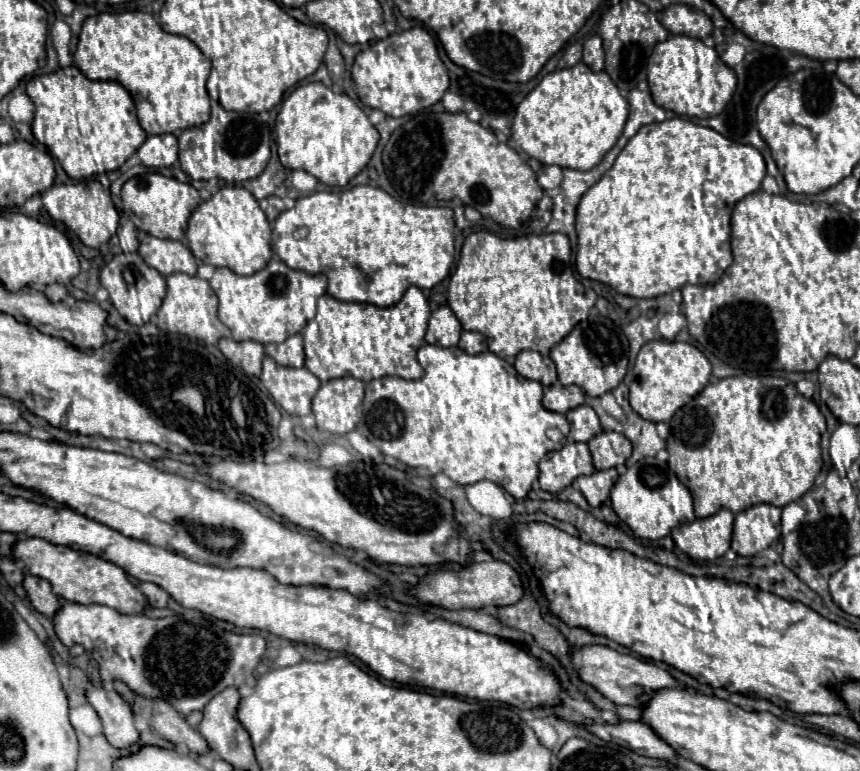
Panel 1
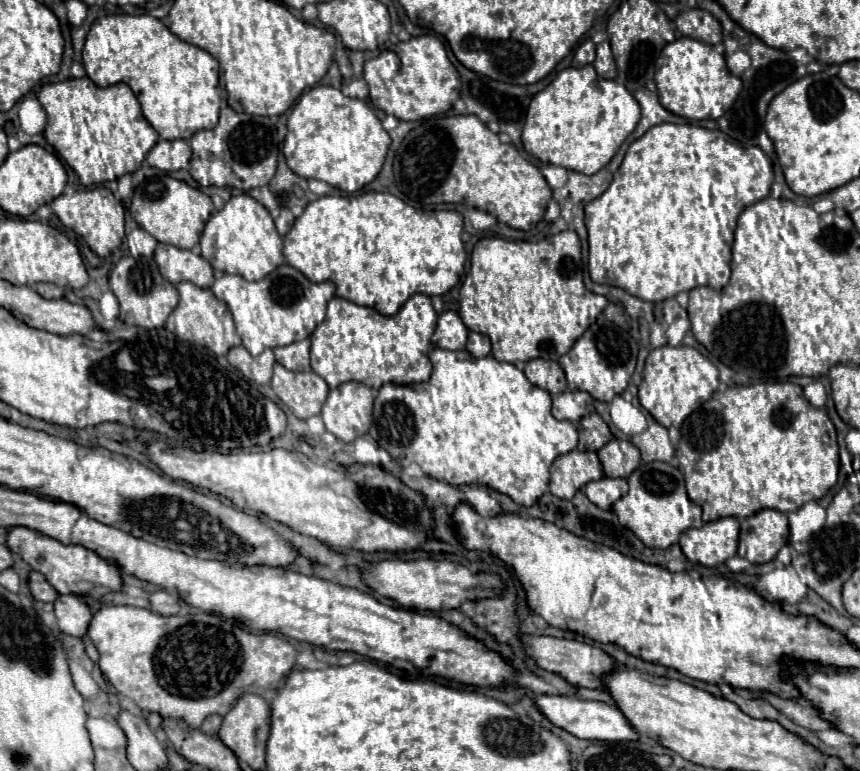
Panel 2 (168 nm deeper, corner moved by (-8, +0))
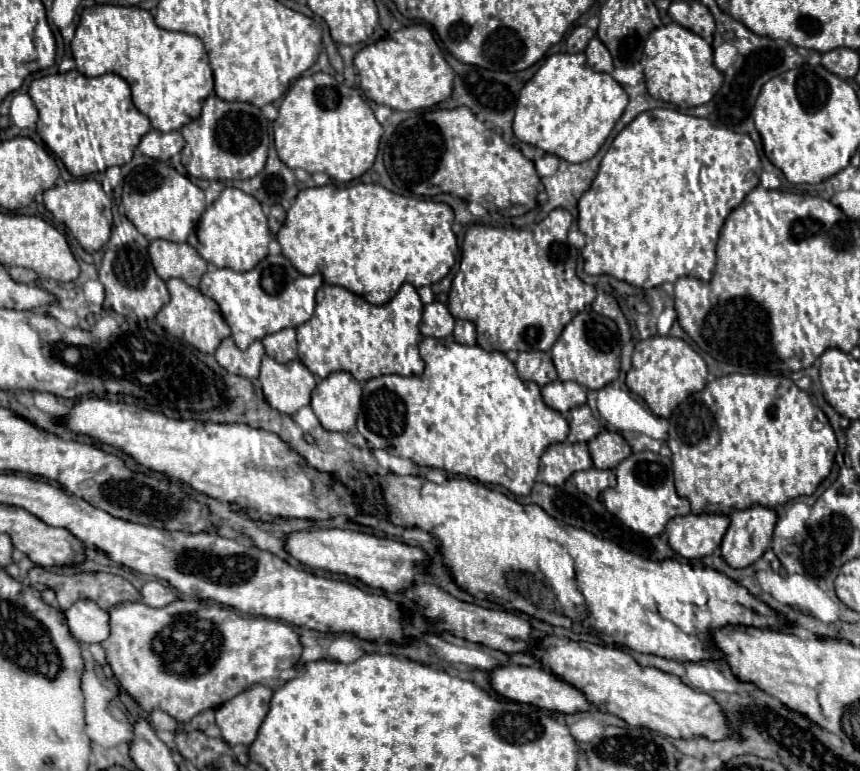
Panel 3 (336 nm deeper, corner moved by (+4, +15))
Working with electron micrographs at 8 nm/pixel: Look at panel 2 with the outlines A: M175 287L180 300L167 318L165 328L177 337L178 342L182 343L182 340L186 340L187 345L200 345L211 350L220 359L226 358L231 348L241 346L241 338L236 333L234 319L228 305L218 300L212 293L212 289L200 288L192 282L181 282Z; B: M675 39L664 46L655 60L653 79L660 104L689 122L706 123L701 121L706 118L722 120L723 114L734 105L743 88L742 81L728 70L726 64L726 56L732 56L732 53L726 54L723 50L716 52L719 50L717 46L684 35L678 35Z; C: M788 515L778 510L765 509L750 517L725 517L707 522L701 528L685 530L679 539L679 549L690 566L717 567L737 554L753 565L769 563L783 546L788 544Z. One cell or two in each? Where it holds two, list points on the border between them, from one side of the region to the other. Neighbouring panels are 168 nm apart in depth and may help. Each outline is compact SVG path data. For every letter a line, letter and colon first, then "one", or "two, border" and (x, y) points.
A: one
B: one
C: two, border (739, 519), (738, 536), (737, 553)

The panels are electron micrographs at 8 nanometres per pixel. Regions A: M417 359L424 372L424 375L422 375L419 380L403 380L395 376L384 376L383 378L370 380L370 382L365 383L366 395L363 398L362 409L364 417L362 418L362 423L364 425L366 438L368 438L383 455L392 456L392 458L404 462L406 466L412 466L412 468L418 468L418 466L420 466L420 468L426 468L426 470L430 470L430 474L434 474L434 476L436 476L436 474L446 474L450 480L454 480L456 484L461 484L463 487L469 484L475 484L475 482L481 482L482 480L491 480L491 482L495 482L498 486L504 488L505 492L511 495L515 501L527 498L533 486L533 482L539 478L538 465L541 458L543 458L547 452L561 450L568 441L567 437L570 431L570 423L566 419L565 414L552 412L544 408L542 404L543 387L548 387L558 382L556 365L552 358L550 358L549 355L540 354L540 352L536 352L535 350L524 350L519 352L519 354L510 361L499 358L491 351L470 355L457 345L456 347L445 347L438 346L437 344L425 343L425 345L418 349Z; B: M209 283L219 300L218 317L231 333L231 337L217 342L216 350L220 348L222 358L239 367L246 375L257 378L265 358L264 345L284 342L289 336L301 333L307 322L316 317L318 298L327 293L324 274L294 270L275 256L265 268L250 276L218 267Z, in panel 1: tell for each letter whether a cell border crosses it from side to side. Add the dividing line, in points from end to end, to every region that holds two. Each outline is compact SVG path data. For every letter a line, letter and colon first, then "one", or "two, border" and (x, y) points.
A: two, border (512, 361), (513, 367), (520, 374), (530, 379), (536, 379), (543, 386)
B: two, border (231, 336), (238, 341), (241, 339), (253, 339), (263, 345)

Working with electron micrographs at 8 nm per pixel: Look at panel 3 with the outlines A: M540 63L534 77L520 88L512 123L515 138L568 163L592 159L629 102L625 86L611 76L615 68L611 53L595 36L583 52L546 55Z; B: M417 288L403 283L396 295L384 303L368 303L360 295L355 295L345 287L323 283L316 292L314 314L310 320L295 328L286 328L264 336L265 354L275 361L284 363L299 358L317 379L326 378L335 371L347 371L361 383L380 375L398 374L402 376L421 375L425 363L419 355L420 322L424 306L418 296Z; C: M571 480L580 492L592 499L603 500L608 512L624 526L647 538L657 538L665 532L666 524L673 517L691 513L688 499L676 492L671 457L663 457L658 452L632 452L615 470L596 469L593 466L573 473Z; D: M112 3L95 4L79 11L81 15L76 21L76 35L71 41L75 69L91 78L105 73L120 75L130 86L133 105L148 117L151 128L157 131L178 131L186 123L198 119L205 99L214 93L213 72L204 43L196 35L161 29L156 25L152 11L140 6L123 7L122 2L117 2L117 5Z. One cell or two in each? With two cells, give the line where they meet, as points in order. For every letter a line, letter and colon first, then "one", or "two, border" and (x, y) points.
A: two, border (583, 51), (586, 61), (593, 68), (610, 74)
B: two, border (295, 328), (296, 343), (297, 357)
C: two, border (613, 470), (613, 484), (600, 494), (600, 498)
D: one

